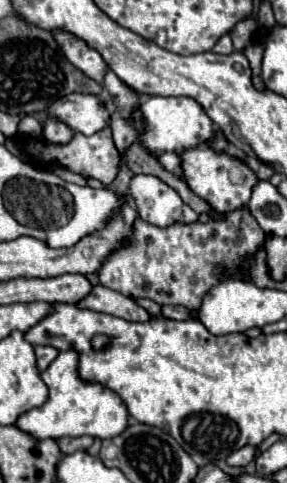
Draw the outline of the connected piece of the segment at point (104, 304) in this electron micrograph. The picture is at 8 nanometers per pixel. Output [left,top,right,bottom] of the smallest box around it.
[77,284,151,322]

